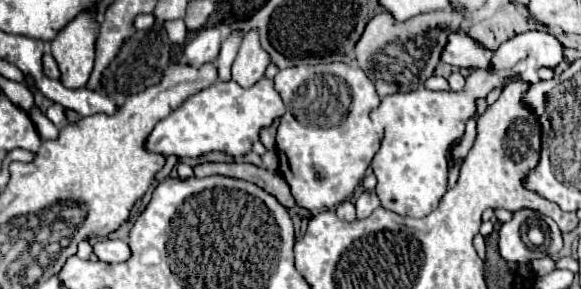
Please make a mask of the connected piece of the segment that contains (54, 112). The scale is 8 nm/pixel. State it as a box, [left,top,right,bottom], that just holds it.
[46,104,66,126]

